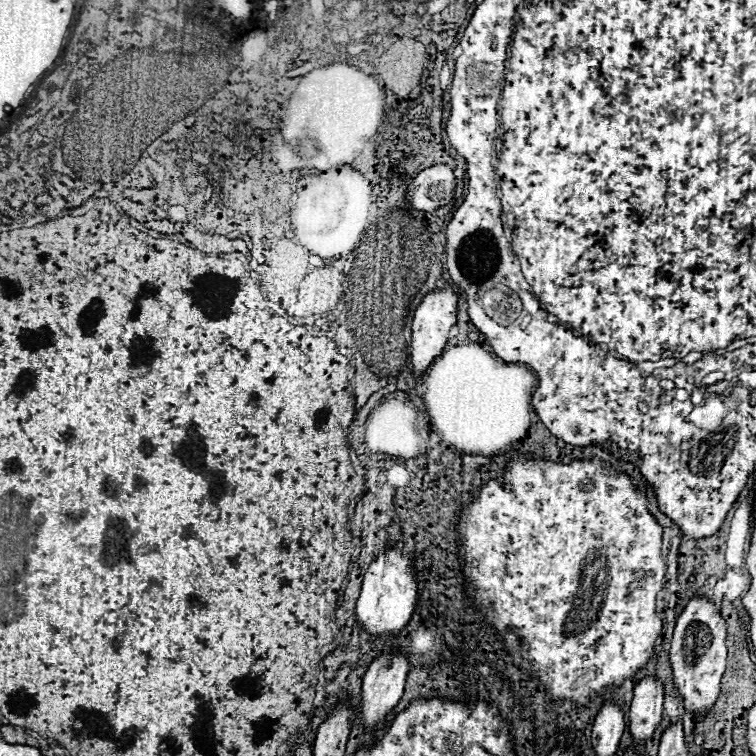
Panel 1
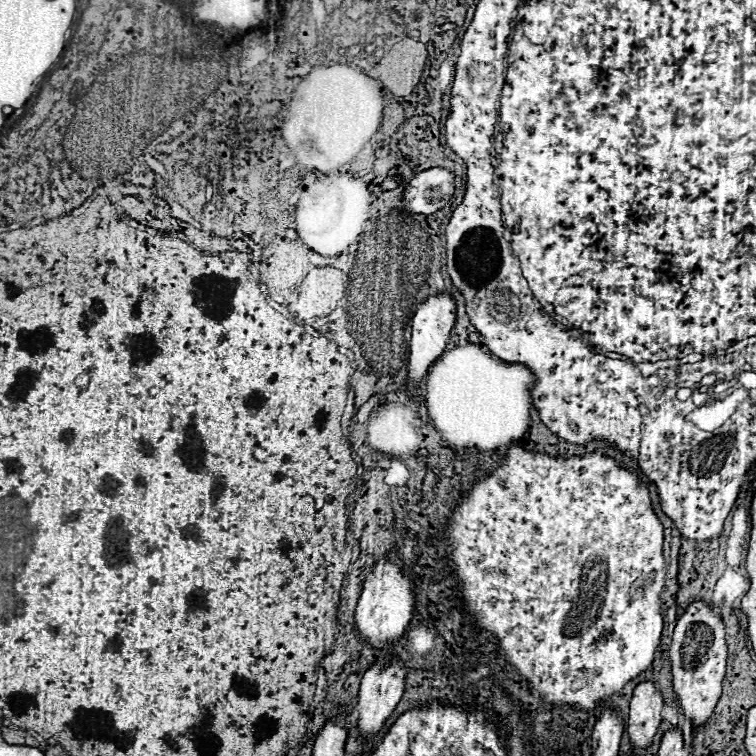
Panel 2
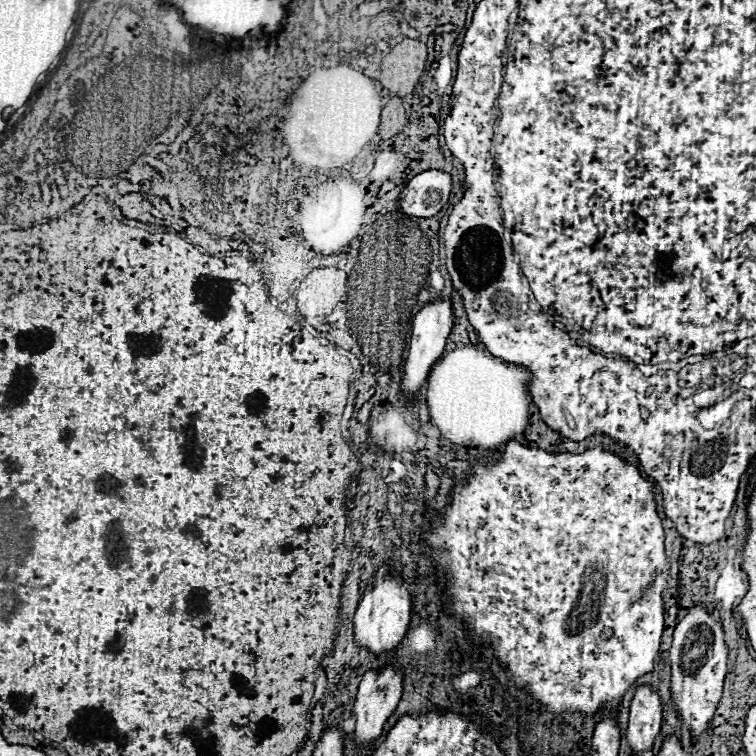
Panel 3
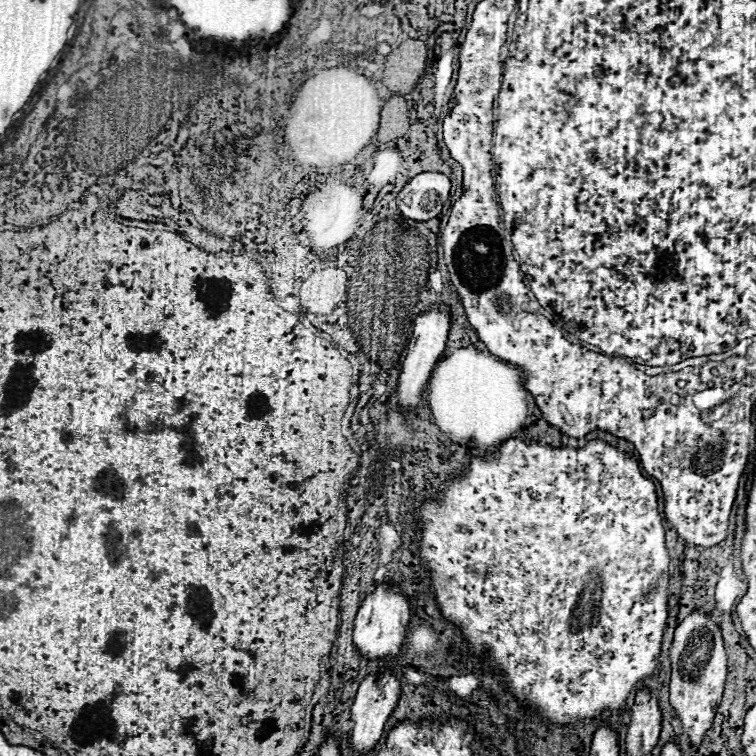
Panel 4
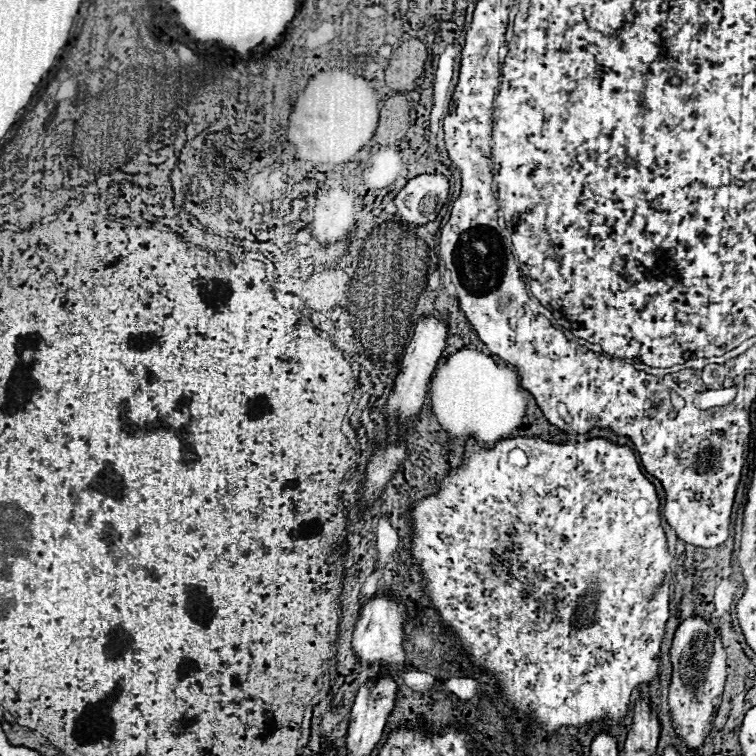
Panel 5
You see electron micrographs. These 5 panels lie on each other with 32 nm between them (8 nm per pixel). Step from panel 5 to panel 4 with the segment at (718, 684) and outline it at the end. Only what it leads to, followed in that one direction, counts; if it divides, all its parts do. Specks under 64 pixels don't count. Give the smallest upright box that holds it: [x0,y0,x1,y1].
[670,610,726,744]

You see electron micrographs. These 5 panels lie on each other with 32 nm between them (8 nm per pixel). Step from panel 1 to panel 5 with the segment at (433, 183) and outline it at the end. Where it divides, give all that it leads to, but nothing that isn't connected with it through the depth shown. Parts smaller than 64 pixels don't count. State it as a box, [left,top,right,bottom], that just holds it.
[394,174,448,224]

